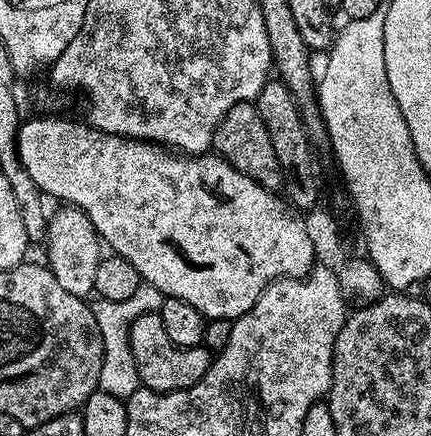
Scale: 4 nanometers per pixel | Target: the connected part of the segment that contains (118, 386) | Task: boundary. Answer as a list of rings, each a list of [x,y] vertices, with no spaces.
[[[142,282],[137,290],[134,290],[134,294],[130,298],[123,299],[122,302],[97,299],[93,303],[92,313],[103,334],[102,368],[99,370],[98,382],[101,391],[127,400],[140,387],[135,360],[132,359],[132,351],[129,348],[128,329],[144,312],[159,311],[163,297],[163,293],[157,287]]]

